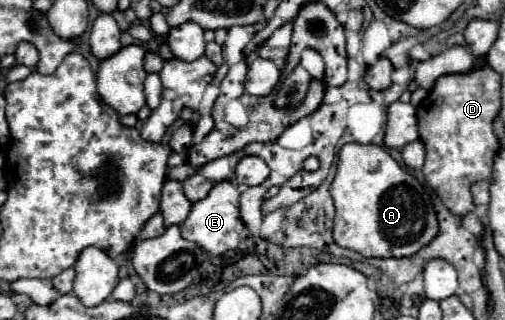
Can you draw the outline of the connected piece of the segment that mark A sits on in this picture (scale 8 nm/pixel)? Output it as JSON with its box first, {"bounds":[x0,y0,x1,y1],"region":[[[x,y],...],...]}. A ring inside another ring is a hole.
{"bounds":[330,143,438,257],"region":[[[346,143],[330,193],[336,207],[334,241],[364,257],[410,257],[438,233],[430,195],[378,145]]]}

